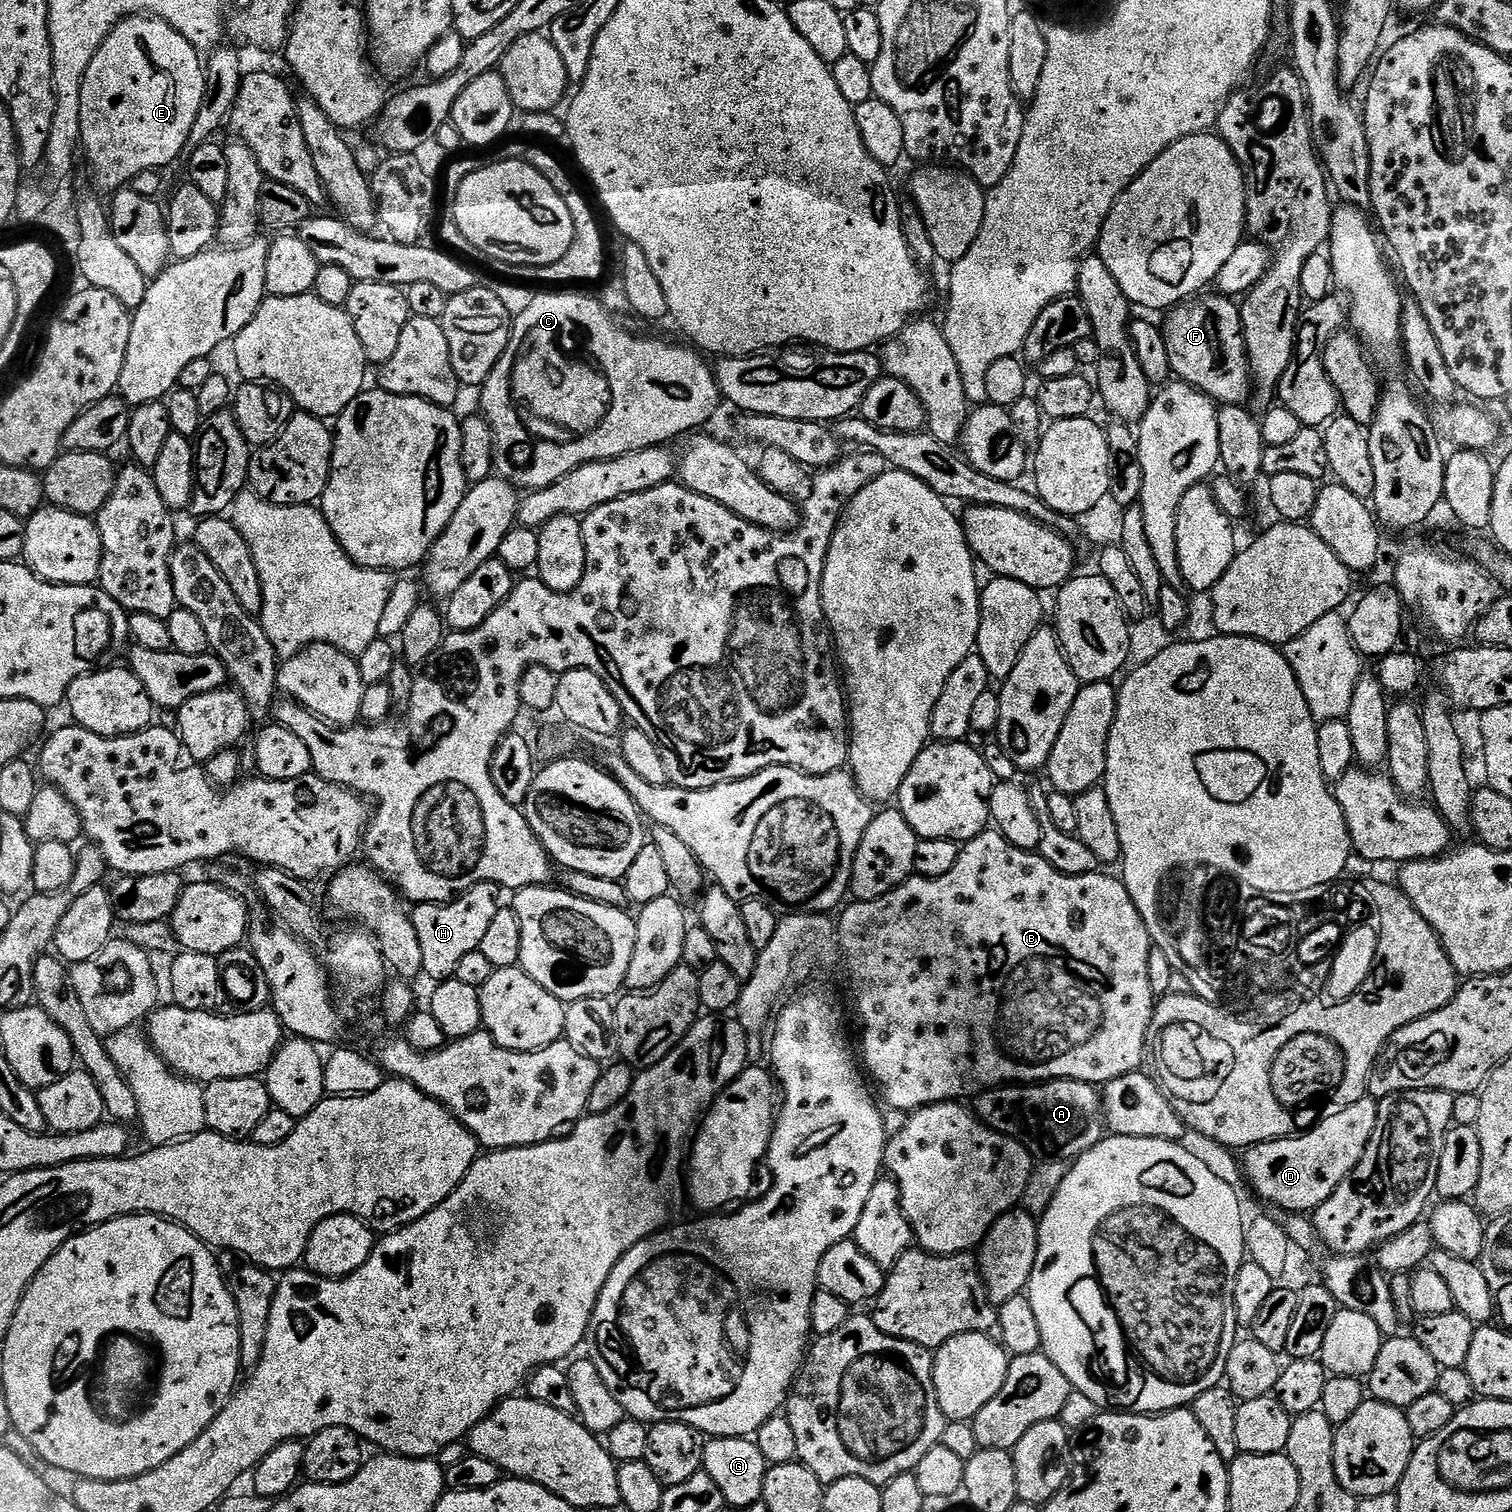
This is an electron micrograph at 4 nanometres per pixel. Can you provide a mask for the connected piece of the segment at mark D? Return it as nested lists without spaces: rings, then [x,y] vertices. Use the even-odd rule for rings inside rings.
[[[1365,1094],[1362,1099],[1354,1106],[1346,1106],[1346,1110],[1342,1110],[1342,1114],[1334,1114],[1334,1118],[1326,1118],[1322,1123],[1317,1124],[1316,1127],[1310,1129],[1309,1132],[1302,1132],[1299,1136],[1288,1136],[1284,1140],[1271,1140],[1265,1144],[1255,1144],[1253,1148],[1247,1149],[1243,1153],[1244,1156],[1244,1172],[1248,1175],[1248,1180],[1252,1183],[1252,1188],[1264,1200],[1269,1200],[1276,1208],[1284,1208],[1285,1213],[1288,1214],[1312,1214],[1315,1213],[1318,1206],[1322,1206],[1322,1202],[1326,1202],[1326,1198],[1330,1198],[1330,1194],[1334,1194],[1334,1190],[1338,1185],[1345,1180],[1351,1172],[1356,1169],[1358,1162],[1362,1158],[1362,1154],[1366,1150],[1366,1146],[1370,1142],[1370,1138],[1374,1134],[1374,1126],[1378,1122],[1379,1103],[1373,1097]]]

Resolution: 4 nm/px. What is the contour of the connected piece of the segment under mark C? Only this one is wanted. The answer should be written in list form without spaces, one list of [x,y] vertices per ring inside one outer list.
[[[544,290],[541,294],[533,295],[530,306],[522,310],[512,321],[512,333],[510,342],[498,358],[494,370],[490,370],[490,378],[479,389],[480,408],[485,420],[488,421],[492,431],[492,466],[495,475],[499,479],[507,480],[508,483],[516,485],[520,490],[535,490],[545,488],[562,474],[570,474],[578,466],[586,462],[598,462],[599,460],[609,460],[618,458],[622,454],[630,454],[638,450],[647,448],[659,448],[667,445],[668,440],[675,436],[683,437],[685,434],[695,433],[712,415],[716,412],[716,407],[722,404],[722,395],[719,386],[716,384],[716,374],[713,365],[707,364],[705,357],[701,355],[695,347],[687,346],[683,348],[680,344],[671,344],[668,340],[654,340],[650,336],[635,336],[632,332],[627,332],[610,313],[604,309],[604,304],[600,300],[595,300],[592,296],[587,296],[584,290]]]

